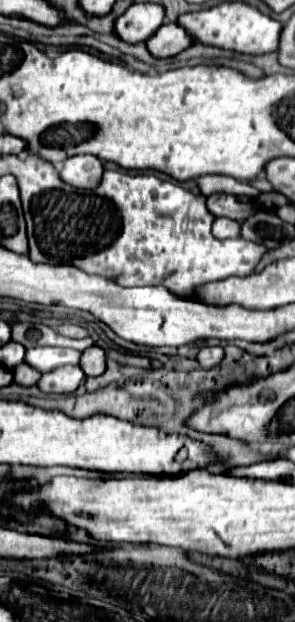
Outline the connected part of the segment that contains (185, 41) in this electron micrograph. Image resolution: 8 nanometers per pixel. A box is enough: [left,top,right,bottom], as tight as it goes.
[147,22,193,58]

